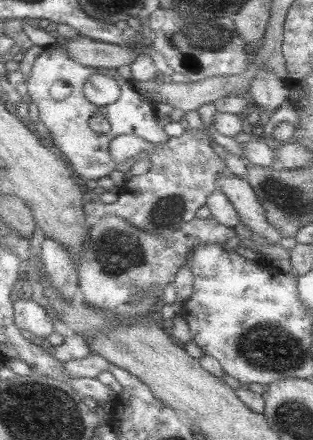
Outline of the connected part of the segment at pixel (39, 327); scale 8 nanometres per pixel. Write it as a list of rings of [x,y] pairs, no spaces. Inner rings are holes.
[[[30,299],[16,301],[16,323],[20,329],[26,329],[42,339],[48,339],[54,333],[54,319],[42,305]]]

